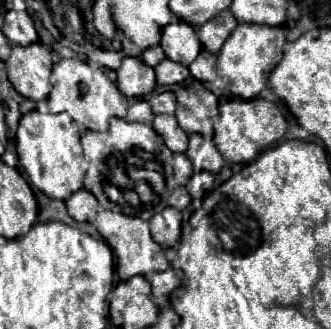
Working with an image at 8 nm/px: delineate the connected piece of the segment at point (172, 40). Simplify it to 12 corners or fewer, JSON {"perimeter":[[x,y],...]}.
{"perimeter":[[171,21],[159,47],[183,67],[201,53],[191,27]]}

